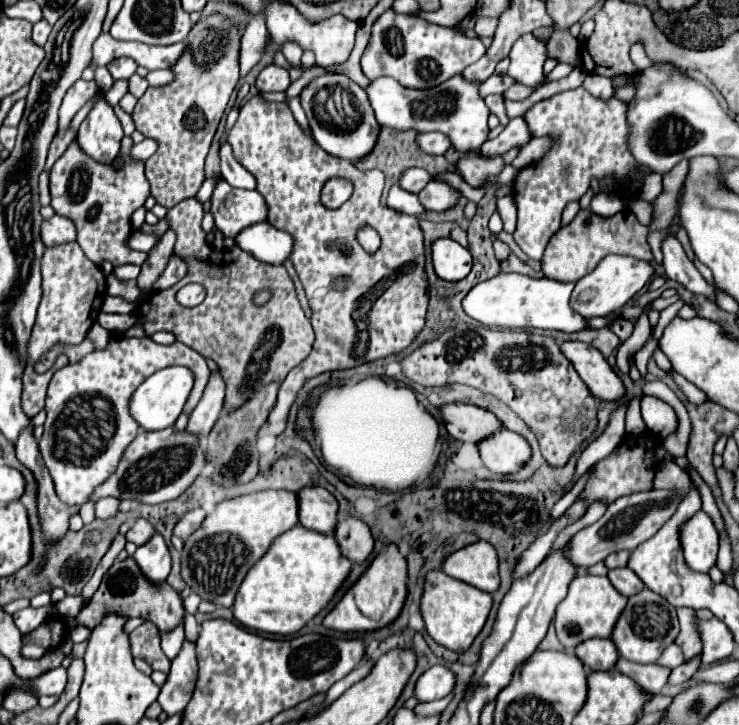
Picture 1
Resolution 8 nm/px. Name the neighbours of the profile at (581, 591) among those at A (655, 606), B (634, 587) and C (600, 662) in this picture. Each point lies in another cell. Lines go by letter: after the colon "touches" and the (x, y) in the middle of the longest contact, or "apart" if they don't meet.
A: touches (618, 617)
B: touches (615, 587)
C: touches (588, 639)

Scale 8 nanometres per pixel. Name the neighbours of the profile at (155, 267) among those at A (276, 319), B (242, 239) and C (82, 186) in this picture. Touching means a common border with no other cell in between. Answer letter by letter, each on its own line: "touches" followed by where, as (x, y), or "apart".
A: touches (176, 238)
B: apart
C: touches (145, 260)

